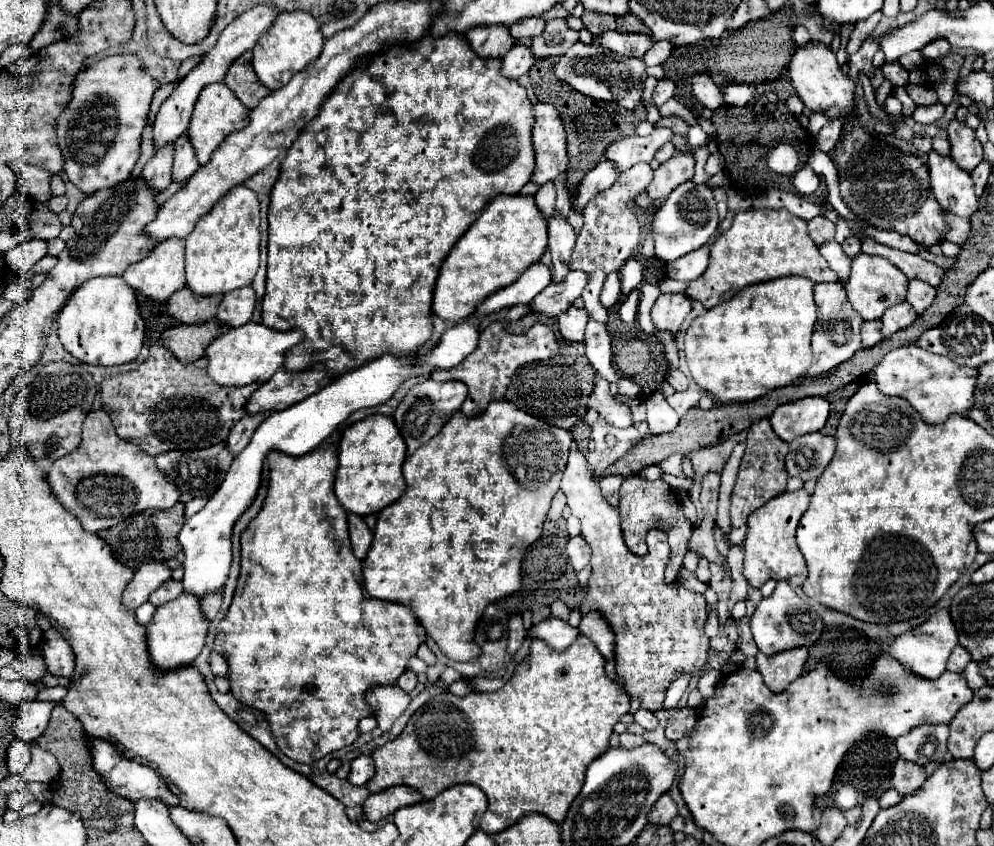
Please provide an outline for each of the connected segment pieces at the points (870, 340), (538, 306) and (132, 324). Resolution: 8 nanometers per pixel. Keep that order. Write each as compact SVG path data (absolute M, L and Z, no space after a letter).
M874 319L874 321L864 321L862 325L862 347L874 347L884 339L882 335L882 321Z
M570 271L562 283L550 283L540 295L530 303L536 313L556 317L566 311L576 297L582 295L588 279L584 271Z
M98 277L90 279L82 287L78 287L68 303L62 307L58 315L58 337L64 349L76 357L82 363L88 365L98 365L98 367L114 367L114 365L124 365L130 363L138 357L144 341L144 321L138 313L138 303L136 303L136 293L132 287L126 285L122 277Z

